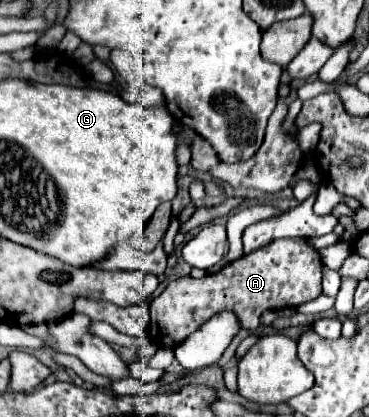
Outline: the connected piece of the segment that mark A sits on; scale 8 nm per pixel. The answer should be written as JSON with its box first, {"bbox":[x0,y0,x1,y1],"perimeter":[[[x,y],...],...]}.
{"bbox":[148,239,322,349],"perimeter":[[[274,239],[266,247],[242,255],[228,263],[216,273],[208,273],[202,279],[190,275],[178,277],[150,303],[150,329],[148,337],[156,347],[174,349],[188,335],[200,329],[202,323],[212,319],[216,313],[230,311],[238,317],[238,323],[246,331],[260,327],[264,311],[280,311],[286,307],[298,307],[306,301],[316,299],[322,293],[322,261],[318,251],[312,249],[306,239]]]}

